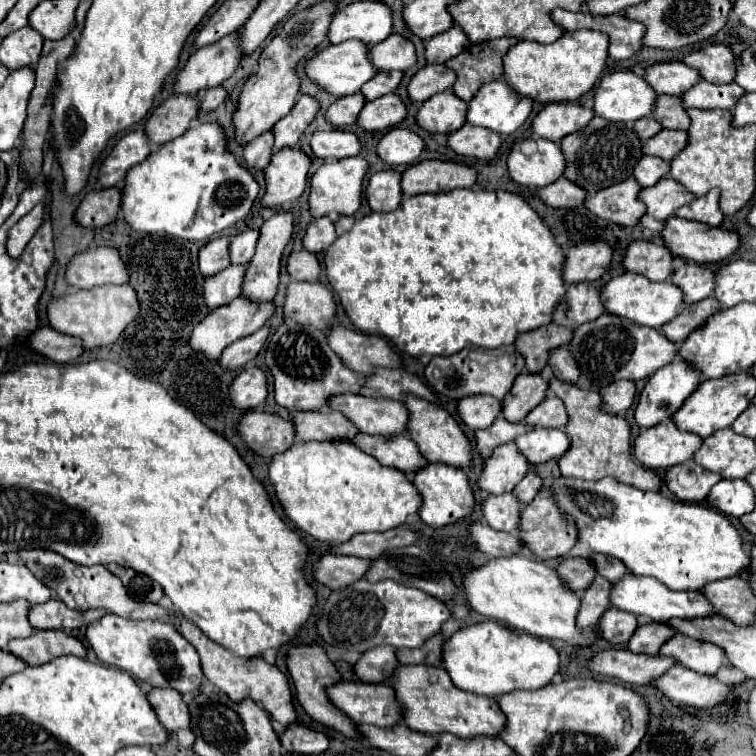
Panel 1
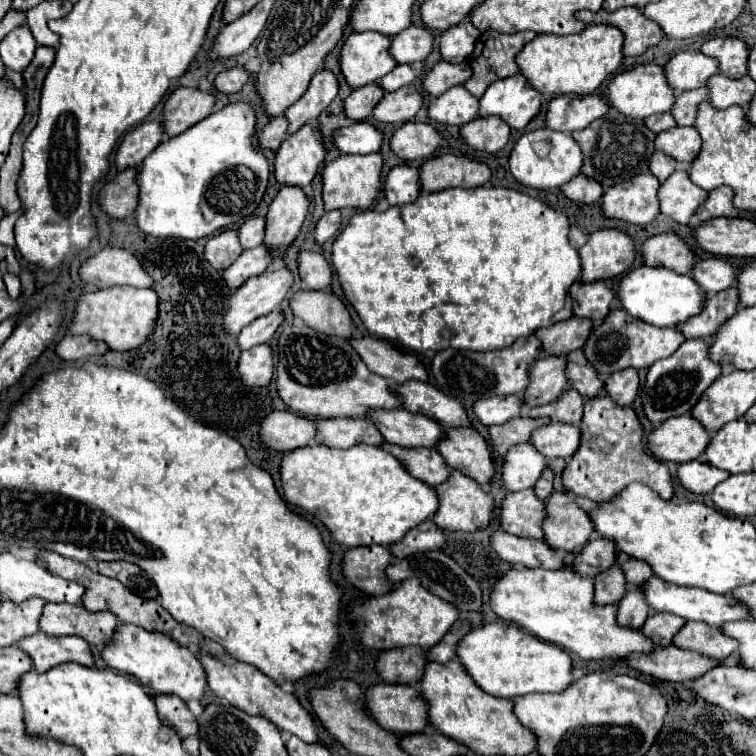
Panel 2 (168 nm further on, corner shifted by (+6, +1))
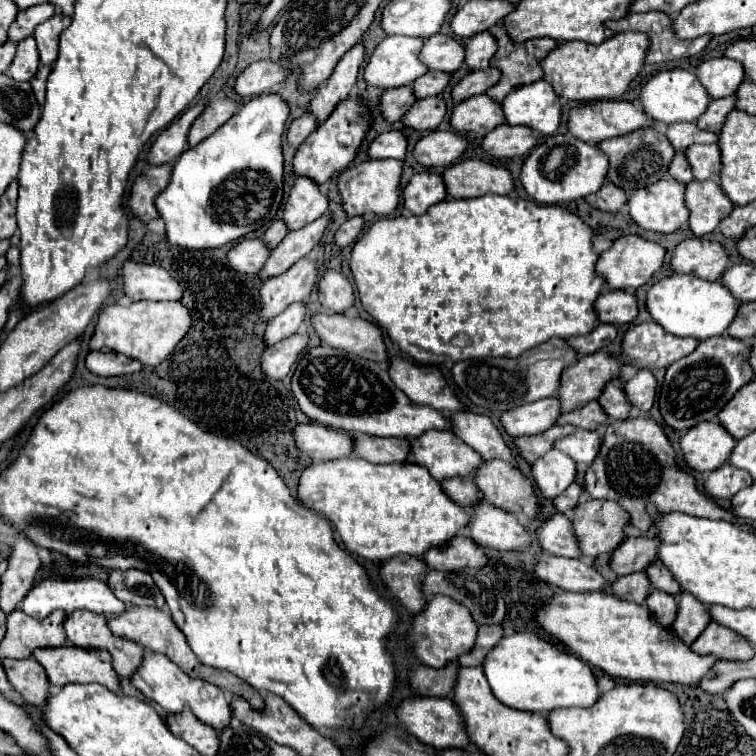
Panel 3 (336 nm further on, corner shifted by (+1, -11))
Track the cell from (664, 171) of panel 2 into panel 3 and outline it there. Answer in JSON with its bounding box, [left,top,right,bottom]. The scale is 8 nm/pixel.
[668,152,694,184]

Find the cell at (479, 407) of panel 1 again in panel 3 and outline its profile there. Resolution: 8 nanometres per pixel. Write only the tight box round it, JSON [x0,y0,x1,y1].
[502,396,562,436]

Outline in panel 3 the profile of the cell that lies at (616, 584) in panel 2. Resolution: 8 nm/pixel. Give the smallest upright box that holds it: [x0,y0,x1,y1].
[612,572,652,604]

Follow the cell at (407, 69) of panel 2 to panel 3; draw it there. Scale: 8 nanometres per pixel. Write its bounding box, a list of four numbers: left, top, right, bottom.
[414,70,452,98]

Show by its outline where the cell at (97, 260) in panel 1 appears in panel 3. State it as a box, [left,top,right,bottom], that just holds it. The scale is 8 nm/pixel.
[122,262,182,300]

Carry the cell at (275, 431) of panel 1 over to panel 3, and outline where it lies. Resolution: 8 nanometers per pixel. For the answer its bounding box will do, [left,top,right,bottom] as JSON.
[294,424,354,462]

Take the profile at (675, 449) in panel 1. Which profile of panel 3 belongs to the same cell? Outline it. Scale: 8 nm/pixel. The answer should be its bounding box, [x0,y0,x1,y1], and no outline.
[682,422,736,472]

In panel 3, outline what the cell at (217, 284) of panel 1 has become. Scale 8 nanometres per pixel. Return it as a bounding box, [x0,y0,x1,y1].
[258,214,330,280]

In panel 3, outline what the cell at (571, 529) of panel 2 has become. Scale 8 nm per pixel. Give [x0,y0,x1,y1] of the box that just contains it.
[574,500,630,556]

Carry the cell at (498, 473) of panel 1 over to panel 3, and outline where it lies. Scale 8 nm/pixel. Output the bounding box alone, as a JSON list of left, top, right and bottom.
[532,450,576,498]

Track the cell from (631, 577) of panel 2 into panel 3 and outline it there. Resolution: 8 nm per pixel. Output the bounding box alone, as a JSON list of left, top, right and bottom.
[646,560,682,596]

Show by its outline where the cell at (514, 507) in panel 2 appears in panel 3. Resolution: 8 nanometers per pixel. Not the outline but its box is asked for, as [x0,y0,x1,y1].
[538,514,582,558]

